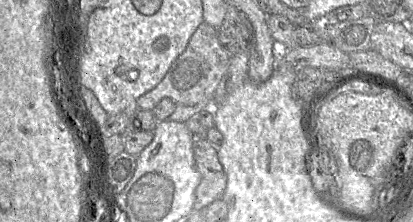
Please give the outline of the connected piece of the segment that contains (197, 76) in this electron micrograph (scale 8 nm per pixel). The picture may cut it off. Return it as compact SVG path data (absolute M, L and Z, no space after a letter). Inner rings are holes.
M204 21L193 33L186 49L172 63L161 82L139 97L129 110L153 110L164 98L170 98L177 105L185 106L213 103L214 94L227 72L230 59L231 54L218 40L217 30Z

